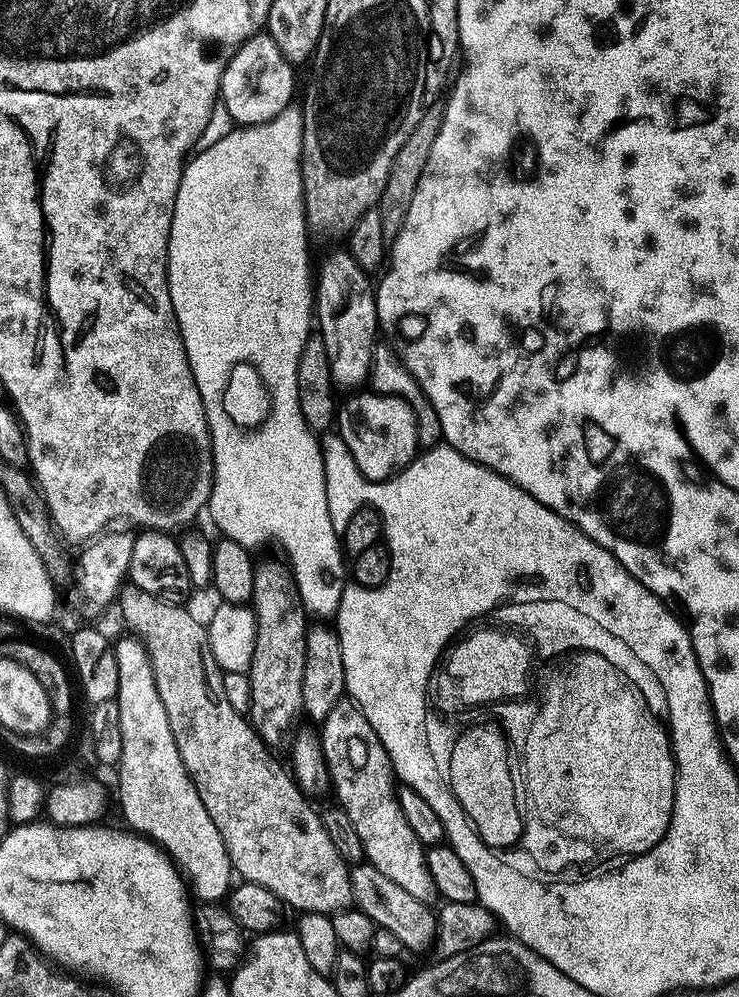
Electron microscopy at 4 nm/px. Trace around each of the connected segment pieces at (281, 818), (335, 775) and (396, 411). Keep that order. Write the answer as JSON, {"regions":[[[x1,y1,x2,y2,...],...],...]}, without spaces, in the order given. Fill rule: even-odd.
{"regions":[[[128,586,121,591,118,597,118,605,122,610,122,616,125,622,131,627,129,628,144,643,144,647,151,659,151,666,155,674,155,684,158,686,159,697,162,698,163,705,166,706,166,714,170,720,171,732,174,734,175,745,178,746,178,752,182,757,183,765,186,766,191,780,198,790,198,796,202,800,202,804,206,808,207,814,211,821,218,828,219,834,222,835,223,844,226,846,227,856,231,860,232,871,241,881,249,884,256,884,260,888,270,890,285,905,288,904,292,908,296,908,297,913,302,912,327,912,329,914,336,912,339,908,347,908,353,903,351,878,349,876,349,865,344,857,338,854,338,850,334,846,334,842,330,842,330,834,326,834,324,822,319,811,308,805,305,793,299,784,290,775,289,769,279,764,275,760,273,753,267,744,261,740,260,735,252,728,251,723,246,719,245,713,234,710,230,702,227,701,224,675,214,661,213,651,210,650,208,629,205,623,201,622,184,607,183,605,168,604,164,600,158,599,157,596,146,594,142,590]],[[342,698,330,710,330,714,322,722,319,729,320,748,324,751,324,761,328,767,328,779,331,791,336,791,339,807,344,809,345,814,354,822,354,830,358,830,358,838,362,838,362,846,367,863,373,864,382,874,390,878,397,886,402,886,411,897,418,898,422,903,431,905,432,899,437,899,438,893,434,886,434,878,430,878,430,870,426,866,425,845,420,843,418,834,410,830,406,822,406,816,398,806,396,798,397,783,394,781,392,763,378,738,374,734,374,726,366,722,366,714,352,703,351,699]],[[364,390,355,391,358,393,341,401,336,428,361,477,369,483,380,483,399,473,418,454,418,421,405,399,393,394,360,391]]]}

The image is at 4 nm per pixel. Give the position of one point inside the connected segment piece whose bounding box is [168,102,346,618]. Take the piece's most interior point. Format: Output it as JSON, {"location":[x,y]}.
{"location":[238,276]}

